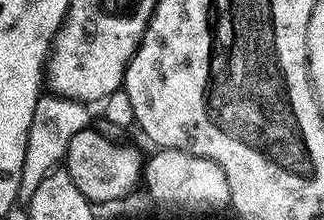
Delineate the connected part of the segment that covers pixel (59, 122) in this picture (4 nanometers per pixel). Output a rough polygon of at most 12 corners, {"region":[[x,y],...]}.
{"region":[[41,99],[18,195],[34,199],[93,116],[86,104]]}

